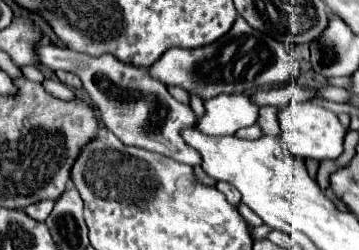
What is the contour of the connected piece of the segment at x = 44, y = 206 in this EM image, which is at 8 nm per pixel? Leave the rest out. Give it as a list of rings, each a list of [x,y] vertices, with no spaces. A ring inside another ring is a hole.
[[[43,200],[43,202],[37,202],[37,204],[31,204],[31,206],[23,208],[23,212],[25,212],[29,218],[33,218],[33,220],[43,222],[43,220],[49,216],[51,208],[53,208],[53,200]]]

